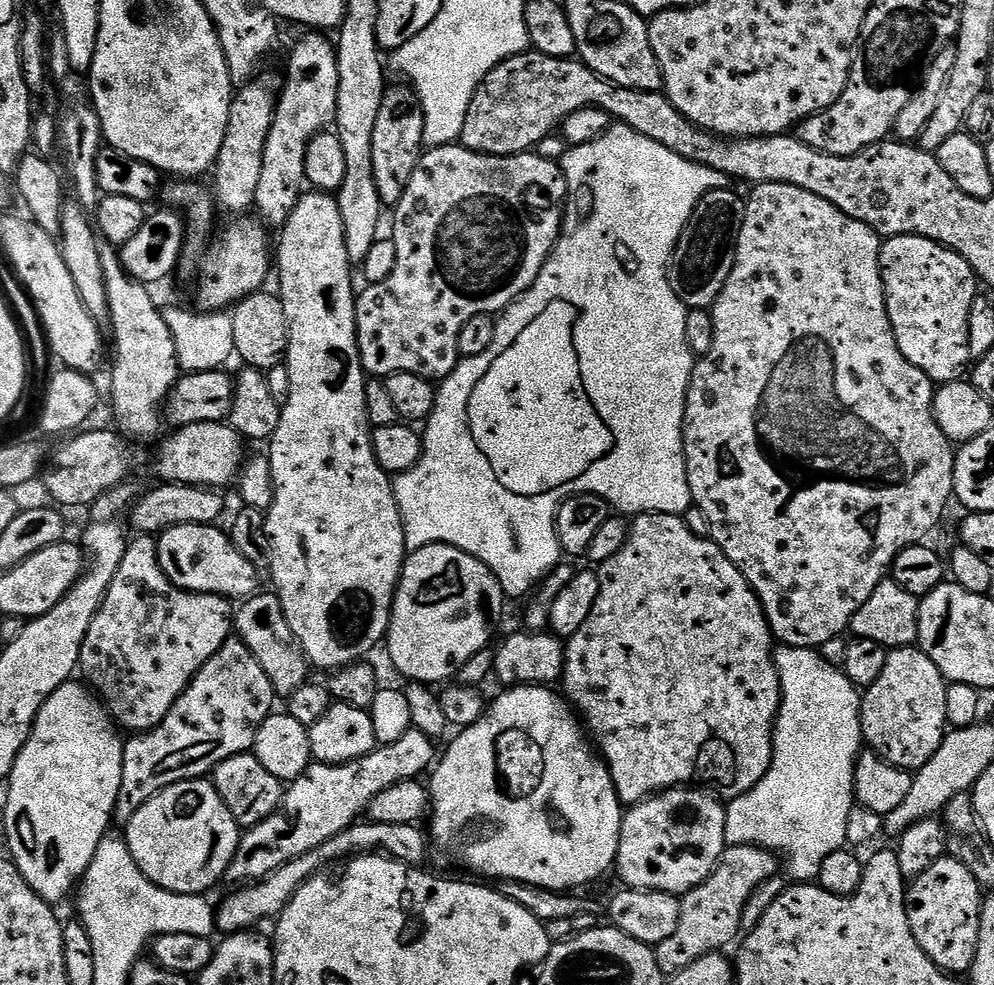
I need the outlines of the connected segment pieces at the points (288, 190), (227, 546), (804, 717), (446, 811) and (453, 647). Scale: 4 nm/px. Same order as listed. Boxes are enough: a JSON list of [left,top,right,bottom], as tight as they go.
[[255,30,338,230],[156,524,261,602],[725,646,864,882],[430,684,624,893],[386,544,506,686]]

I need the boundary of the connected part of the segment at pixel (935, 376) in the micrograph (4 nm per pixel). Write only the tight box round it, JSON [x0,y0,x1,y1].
[880,236,978,385]

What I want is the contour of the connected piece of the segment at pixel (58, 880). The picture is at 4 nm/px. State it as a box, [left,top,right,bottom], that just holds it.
[4,683,124,906]

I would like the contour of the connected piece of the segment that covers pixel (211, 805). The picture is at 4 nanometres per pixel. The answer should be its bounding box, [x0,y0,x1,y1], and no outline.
[126,778,242,896]

